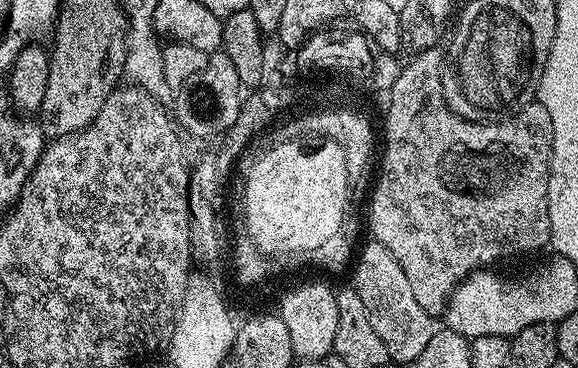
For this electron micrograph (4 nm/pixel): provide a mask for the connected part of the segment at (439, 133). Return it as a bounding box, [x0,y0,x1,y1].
[368,46,554,314]

